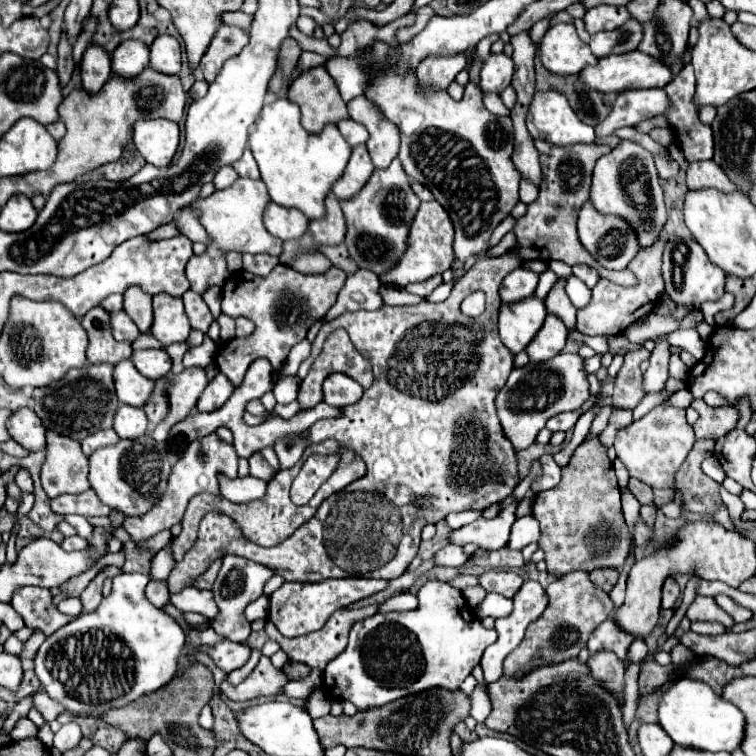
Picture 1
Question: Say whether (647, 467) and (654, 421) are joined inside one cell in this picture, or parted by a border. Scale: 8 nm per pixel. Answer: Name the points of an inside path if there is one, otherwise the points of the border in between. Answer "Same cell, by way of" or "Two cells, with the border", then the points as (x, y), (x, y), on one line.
Same cell, by way of (647, 444)

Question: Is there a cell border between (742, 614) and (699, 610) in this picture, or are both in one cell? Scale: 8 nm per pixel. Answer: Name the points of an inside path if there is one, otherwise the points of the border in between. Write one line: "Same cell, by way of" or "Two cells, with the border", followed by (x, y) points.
Two cells, with the border (714, 598), (714, 601), (716, 601), (716, 603), (728, 615), (730, 615), (730, 617), (733, 617), (736, 623)

